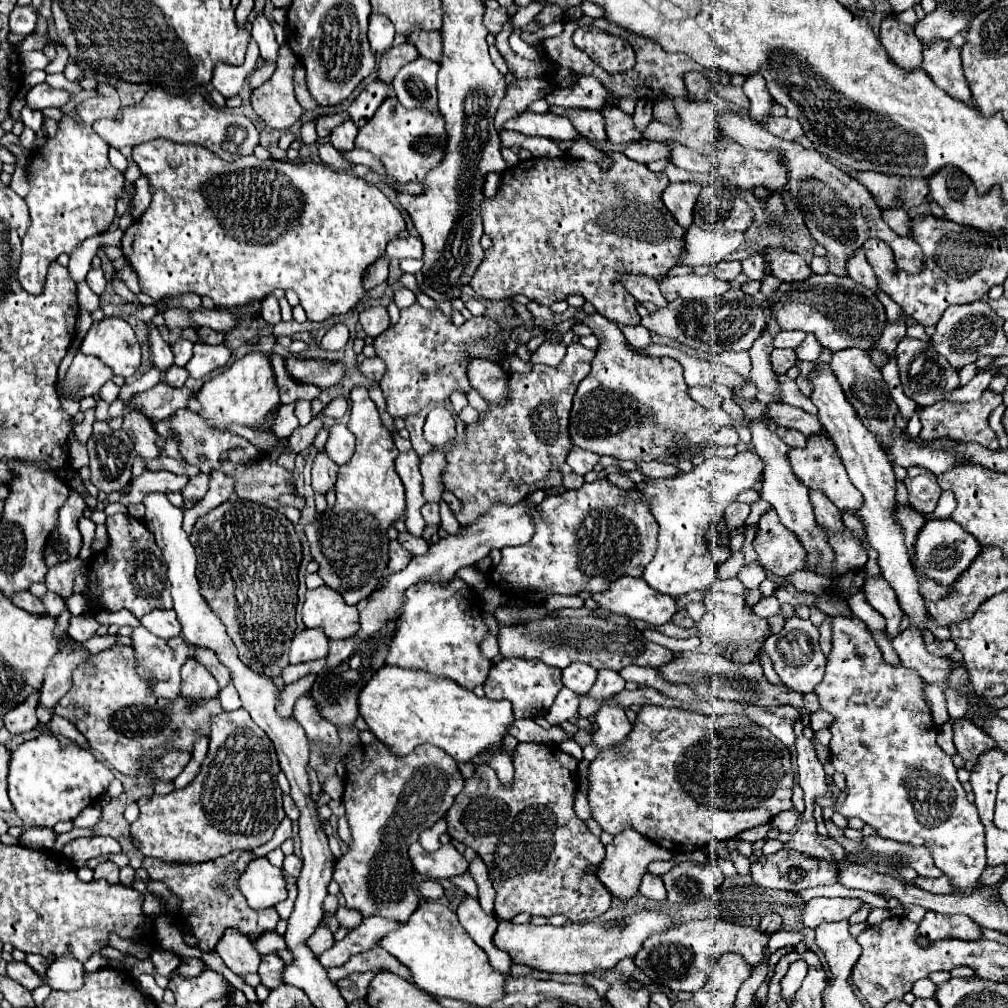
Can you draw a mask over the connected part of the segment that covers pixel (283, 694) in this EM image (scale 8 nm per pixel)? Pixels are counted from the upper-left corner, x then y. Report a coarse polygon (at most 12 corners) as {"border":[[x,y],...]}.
{"border":[[314,675],[278,689],[276,711],[288,719],[294,701],[310,689]]}

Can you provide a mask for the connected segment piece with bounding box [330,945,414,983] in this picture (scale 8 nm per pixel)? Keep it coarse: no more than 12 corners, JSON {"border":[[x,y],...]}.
{"border":[[380,945],[330,971],[338,981],[350,973],[388,969],[414,983],[410,969]]}

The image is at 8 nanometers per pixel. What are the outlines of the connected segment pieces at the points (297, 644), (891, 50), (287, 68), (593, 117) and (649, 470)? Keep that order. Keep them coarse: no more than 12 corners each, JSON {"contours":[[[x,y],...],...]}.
{"contours":[[[320,629],[292,639],[290,663],[326,657],[328,639]],[[882,21],[880,41],[904,71],[922,69],[912,25]],[[280,47],[274,75],[252,93],[256,115],[274,129],[304,113],[294,97],[298,61]],[[562,109],[552,113],[568,115],[578,133],[592,141],[606,139],[602,111]],[[640,463],[638,471],[646,477],[674,477],[674,465]]]}

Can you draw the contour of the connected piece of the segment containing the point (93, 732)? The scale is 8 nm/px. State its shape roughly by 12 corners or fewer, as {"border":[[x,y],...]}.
{"border":[[134,651],[74,671],[54,713],[124,775],[174,733],[192,751],[218,699],[190,713],[146,693]]}

